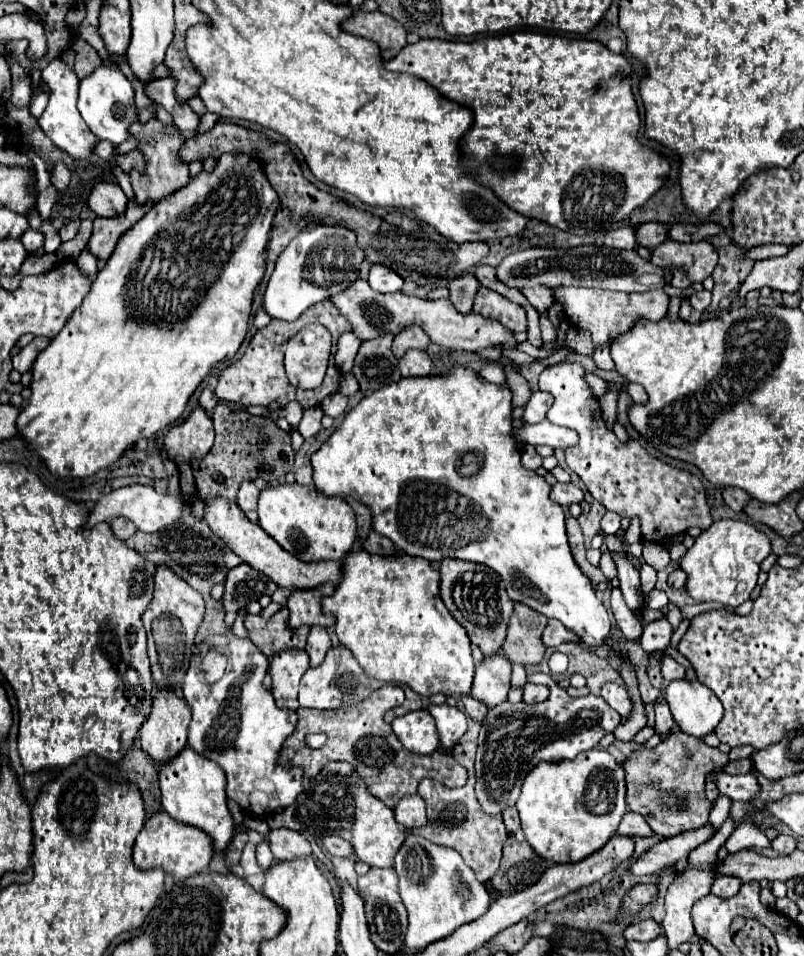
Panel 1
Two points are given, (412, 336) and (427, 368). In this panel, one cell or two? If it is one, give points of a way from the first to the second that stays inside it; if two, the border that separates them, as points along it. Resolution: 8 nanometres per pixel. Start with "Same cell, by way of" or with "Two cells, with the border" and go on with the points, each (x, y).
Two cells, with the border (398, 360), (401, 357), (403, 357), (403, 355), (409, 349), (417, 348), (427, 350)

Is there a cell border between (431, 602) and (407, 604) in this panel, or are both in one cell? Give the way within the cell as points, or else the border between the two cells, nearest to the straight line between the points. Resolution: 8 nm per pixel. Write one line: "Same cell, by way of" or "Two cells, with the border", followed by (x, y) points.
Same cell, by way of (419, 602)

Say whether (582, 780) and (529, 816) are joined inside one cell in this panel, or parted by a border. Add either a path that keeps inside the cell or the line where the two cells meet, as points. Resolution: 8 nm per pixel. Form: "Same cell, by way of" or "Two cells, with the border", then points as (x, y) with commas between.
Same cell, by way of (561, 772)

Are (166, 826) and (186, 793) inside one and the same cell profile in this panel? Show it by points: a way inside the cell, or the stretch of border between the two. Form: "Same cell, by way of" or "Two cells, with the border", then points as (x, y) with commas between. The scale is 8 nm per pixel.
Two cells, with the border (162, 810), (177, 821), (182, 821), (202, 829), (208, 836), (211, 836), (214, 850)

